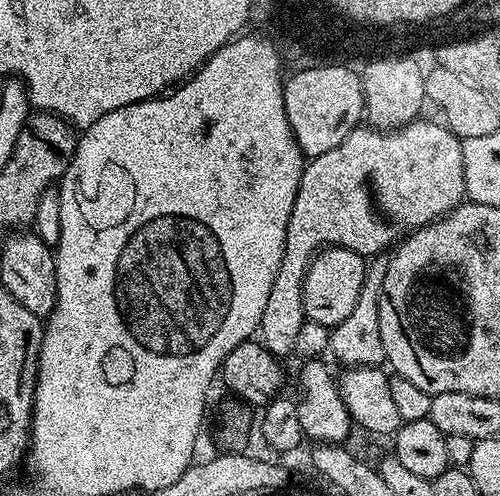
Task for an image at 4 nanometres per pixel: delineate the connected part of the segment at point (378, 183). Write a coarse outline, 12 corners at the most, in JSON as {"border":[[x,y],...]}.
{"border":[[353,128],[305,163],[259,339],[285,358],[317,252],[387,253],[465,199],[461,137]]}

